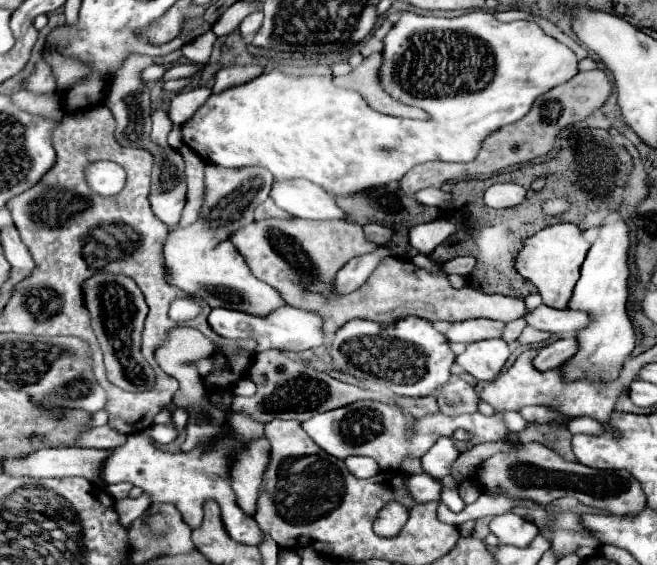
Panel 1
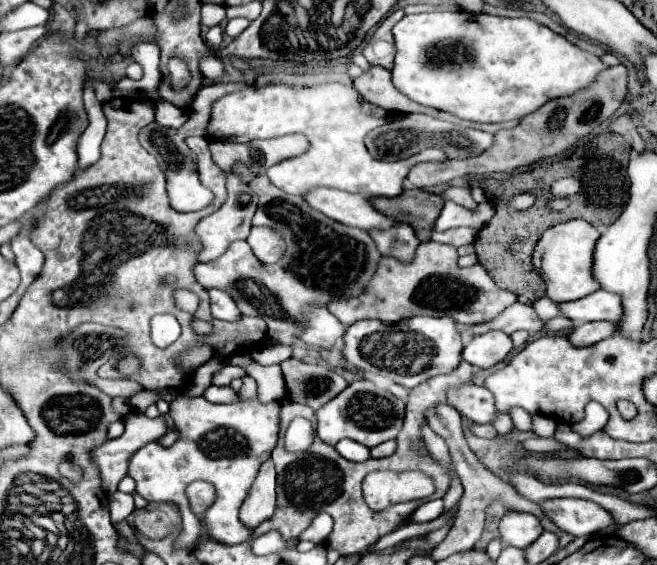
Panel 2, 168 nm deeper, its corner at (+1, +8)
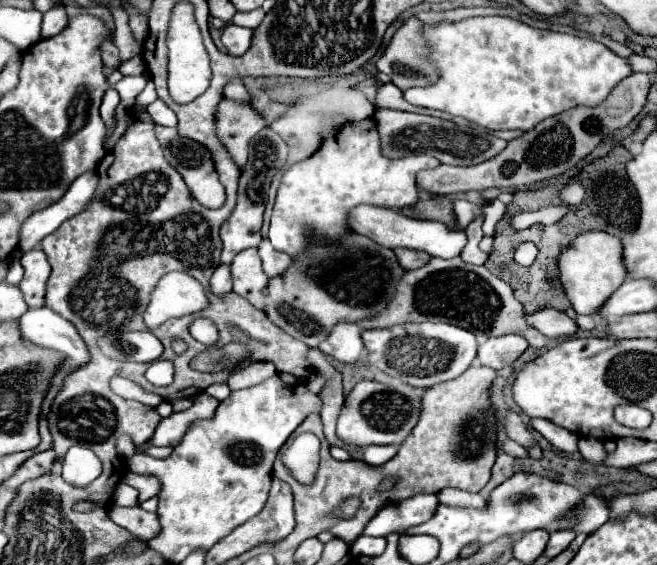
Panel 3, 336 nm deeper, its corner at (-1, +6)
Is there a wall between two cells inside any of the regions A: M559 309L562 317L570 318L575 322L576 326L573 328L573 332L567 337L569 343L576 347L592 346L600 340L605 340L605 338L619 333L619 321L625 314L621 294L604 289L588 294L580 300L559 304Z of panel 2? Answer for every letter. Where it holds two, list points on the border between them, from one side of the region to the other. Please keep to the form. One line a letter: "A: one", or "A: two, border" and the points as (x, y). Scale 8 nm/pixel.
A: two, border (618, 321), (585, 321), (576, 326)

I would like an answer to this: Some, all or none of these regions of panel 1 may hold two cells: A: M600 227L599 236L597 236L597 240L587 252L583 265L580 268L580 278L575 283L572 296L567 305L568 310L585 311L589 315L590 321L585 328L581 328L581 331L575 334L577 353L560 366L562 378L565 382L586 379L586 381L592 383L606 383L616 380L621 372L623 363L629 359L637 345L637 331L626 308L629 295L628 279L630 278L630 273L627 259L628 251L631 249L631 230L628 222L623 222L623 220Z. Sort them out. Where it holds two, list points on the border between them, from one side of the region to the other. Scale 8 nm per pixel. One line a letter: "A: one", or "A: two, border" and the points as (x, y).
A: one

